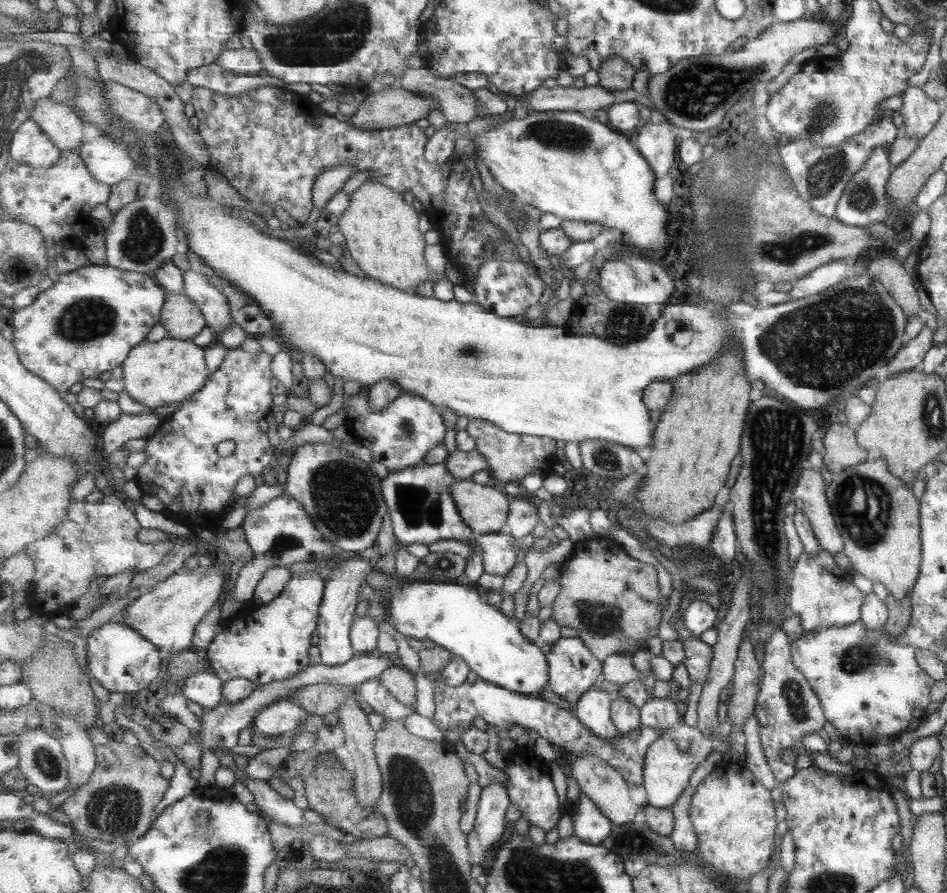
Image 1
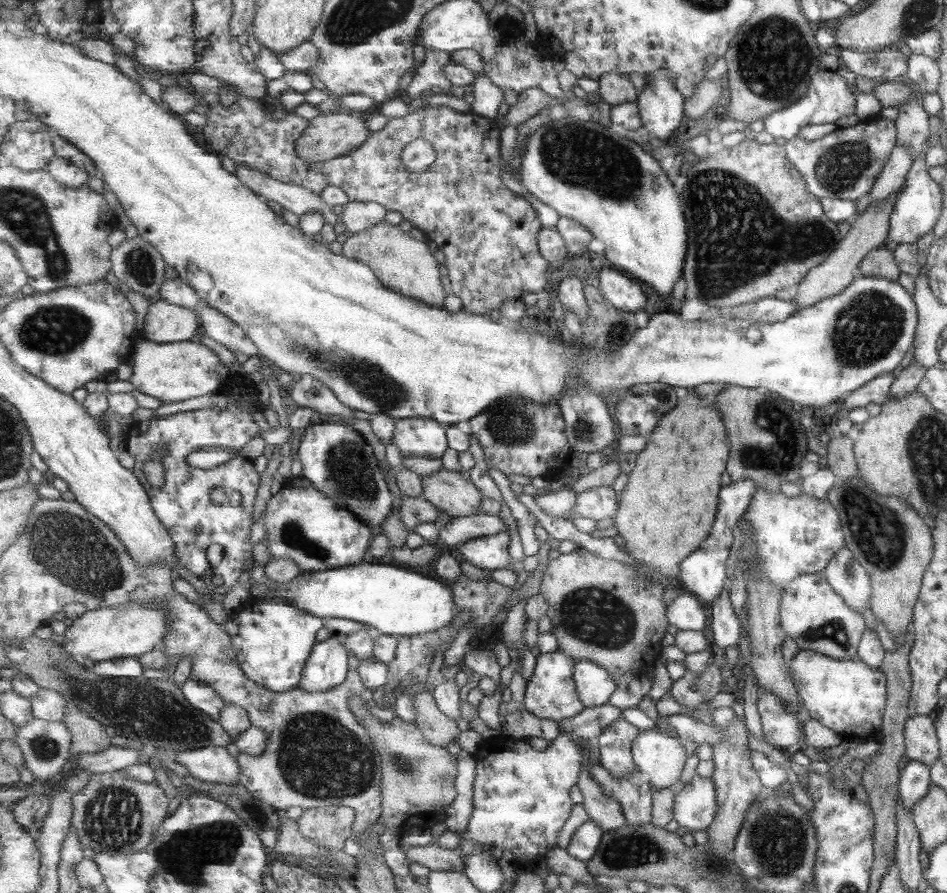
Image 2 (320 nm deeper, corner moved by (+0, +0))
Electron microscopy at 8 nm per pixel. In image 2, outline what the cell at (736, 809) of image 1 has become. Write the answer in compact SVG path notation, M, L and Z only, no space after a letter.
M695 774L689 784L676 794L675 820L690 831L705 830L718 813L718 790L712 778Z

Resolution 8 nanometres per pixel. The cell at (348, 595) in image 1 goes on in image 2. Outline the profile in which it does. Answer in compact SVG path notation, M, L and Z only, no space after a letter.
M338 635L316 644L302 672L299 687L307 692L329 692L343 684L350 672L349 653Z

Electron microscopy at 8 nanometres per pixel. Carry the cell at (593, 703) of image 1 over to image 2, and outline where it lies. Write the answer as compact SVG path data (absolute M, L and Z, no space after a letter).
M575 660L574 679L582 701L589 708L609 703L618 687L606 668L588 660Z

